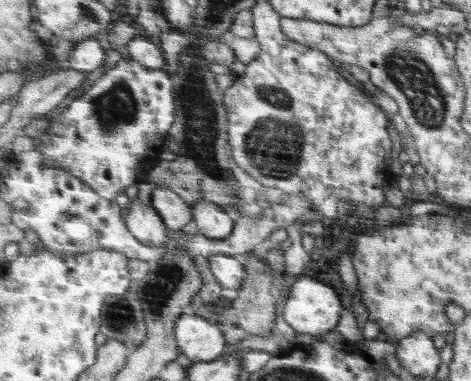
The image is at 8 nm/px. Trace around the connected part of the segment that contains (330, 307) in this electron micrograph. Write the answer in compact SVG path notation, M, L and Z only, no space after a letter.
M302 274L291 285L289 296L283 308L284 320L294 331L298 333L309 333L320 336L334 330L334 326L340 320L342 314L342 302L336 294L336 290L324 282L310 280L308 275Z

